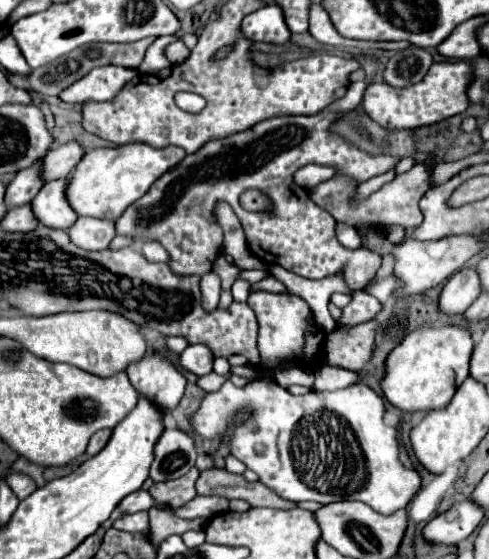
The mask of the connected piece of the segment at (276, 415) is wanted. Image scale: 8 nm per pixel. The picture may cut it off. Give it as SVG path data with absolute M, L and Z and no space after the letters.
M227 380L217 392L205 396L201 408L191 418L193 430L205 438L221 438L221 432L225 432L225 424L233 420L233 414L243 406L249 406L253 414L249 420L235 428L231 454L235 454L235 458L239 458L249 470L259 474L259 480L285 500L315 500L321 504L359 500L379 514L393 514L405 508L421 488L421 476L415 470L407 470L399 462L399 448L395 438L397 432L383 422L383 398L377 396L367 384L359 382L333 392L315 390L303 396L293 396L275 382L255 380L245 388L237 388L231 380Z

